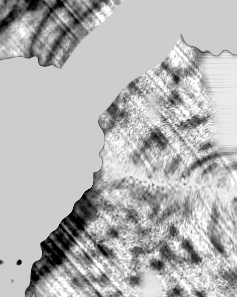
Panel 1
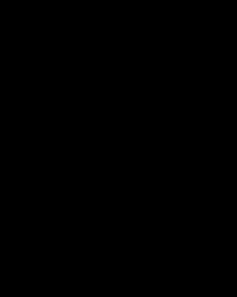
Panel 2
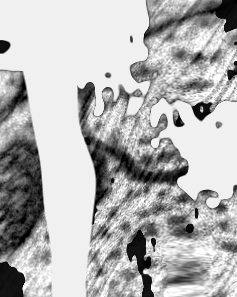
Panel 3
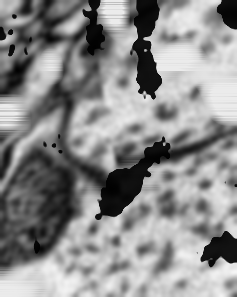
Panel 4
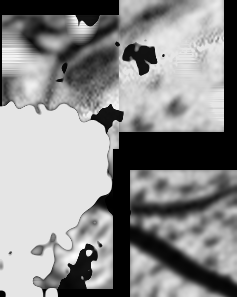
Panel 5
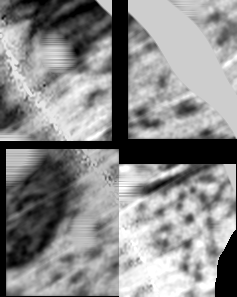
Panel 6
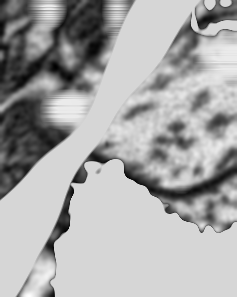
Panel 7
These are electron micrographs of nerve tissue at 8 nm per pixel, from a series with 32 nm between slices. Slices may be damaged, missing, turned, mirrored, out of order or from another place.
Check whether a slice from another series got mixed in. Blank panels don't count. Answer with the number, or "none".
none

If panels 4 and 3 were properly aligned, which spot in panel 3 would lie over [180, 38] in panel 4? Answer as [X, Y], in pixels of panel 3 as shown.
[208, 57]

